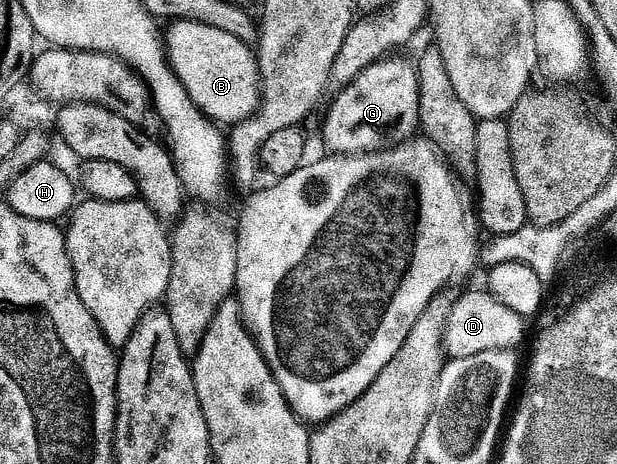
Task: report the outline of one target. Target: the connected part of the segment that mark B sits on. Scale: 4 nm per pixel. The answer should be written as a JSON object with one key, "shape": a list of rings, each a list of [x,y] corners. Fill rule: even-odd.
{"shape":[[[174,21],[168,28],[163,44],[169,68],[210,121],[232,127],[257,112],[261,104],[261,70],[257,68],[256,52],[246,42],[198,21]]]}

